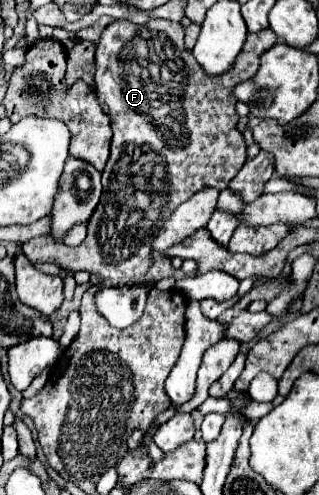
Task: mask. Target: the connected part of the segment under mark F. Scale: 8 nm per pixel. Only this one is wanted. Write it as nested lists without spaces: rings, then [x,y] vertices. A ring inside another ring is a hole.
[[[149,19],[143,25],[113,21],[103,29],[97,41],[97,69],[93,79],[99,103],[111,117],[113,127],[111,157],[103,169],[103,185],[109,185],[109,189],[101,195],[101,201],[89,219],[87,237],[81,245],[69,247],[51,235],[41,235],[23,243],[23,253],[29,261],[49,261],[65,271],[69,269],[73,273],[87,271],[91,275],[101,275],[107,285],[141,287],[149,267],[153,265],[153,239],[157,237],[161,223],[165,223],[165,219],[169,219],[169,215],[199,189],[225,189],[247,161],[245,141],[237,129],[237,99],[231,95],[231,89],[257,73],[259,55],[277,43],[277,35],[273,35],[269,27],[257,33],[247,33],[241,55],[237,55],[237,63],[233,63],[225,75],[205,75],[201,65],[193,59],[193,53],[185,47],[183,37],[185,27],[167,19]]]

